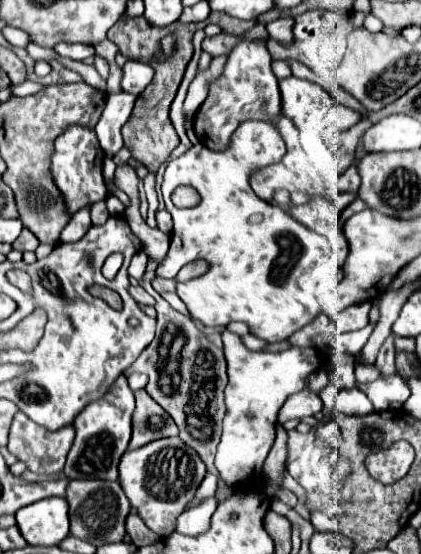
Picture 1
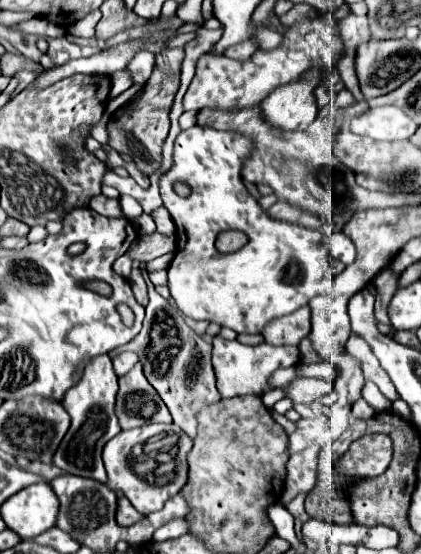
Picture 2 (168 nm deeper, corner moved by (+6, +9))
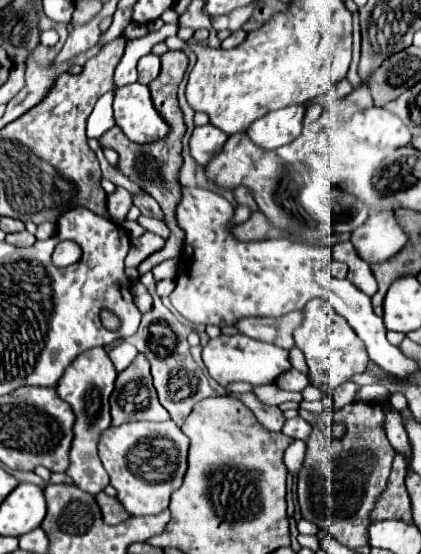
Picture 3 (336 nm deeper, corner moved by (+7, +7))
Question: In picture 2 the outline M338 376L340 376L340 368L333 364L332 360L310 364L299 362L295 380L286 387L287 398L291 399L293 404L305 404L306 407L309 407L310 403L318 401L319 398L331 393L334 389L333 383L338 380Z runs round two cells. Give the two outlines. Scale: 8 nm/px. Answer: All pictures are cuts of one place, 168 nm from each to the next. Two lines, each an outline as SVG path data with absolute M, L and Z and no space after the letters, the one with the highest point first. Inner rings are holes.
M332 360L310 364L299 362L297 364L296 378L321 378L333 384L338 380L338 376L340 376L340 368L333 364Z
M295 378L286 387L287 398L291 399L293 404L305 404L306 407L330 394L333 389L332 383L321 378Z

